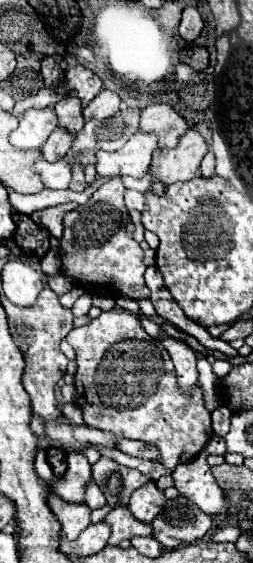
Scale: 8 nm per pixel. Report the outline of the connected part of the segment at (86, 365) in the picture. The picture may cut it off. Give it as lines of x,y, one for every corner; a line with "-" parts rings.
113,308
103,312
99,318
91,320
83,328
73,328
67,334
67,342
73,346
77,354
77,372
75,372
75,406
81,410
87,426
93,426
103,432
113,432
115,436
141,440
145,444
153,444
161,450
161,464
165,468
175,468
181,462
193,460
211,440
211,412
205,408
203,390
197,384
193,392
181,392
175,376
175,368
163,344
157,338
151,338
143,328
135,314

